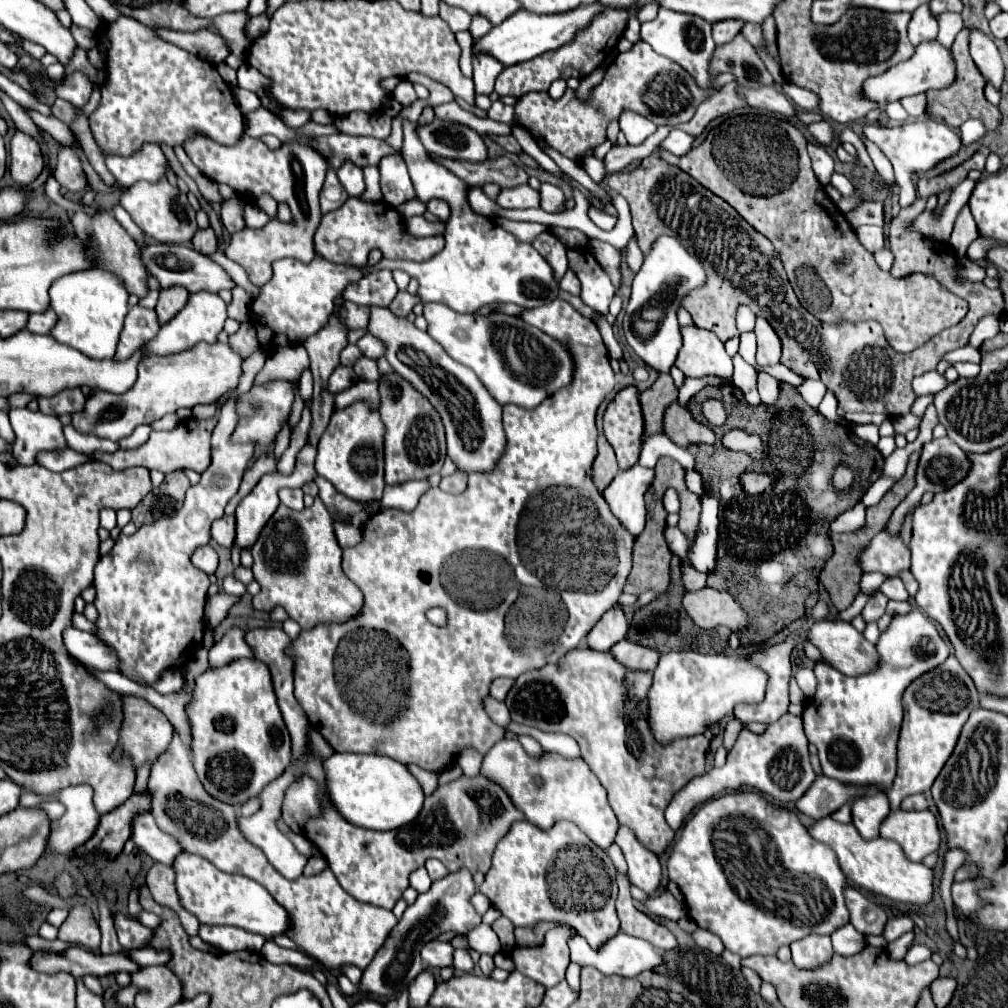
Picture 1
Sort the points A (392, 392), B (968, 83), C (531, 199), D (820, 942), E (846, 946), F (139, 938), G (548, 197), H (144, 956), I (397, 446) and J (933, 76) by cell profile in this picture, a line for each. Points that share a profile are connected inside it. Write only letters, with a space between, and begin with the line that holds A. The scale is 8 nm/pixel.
A I
B
C
D
E
F
G
H
J

